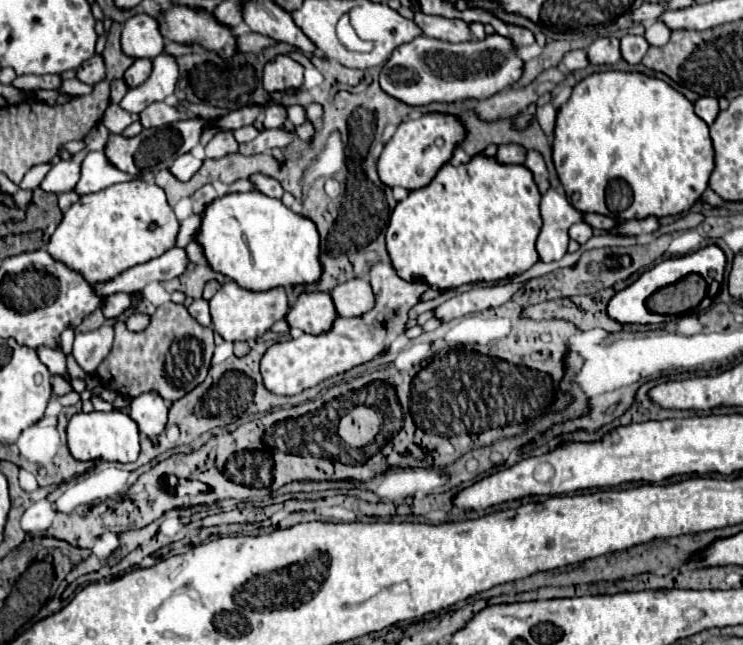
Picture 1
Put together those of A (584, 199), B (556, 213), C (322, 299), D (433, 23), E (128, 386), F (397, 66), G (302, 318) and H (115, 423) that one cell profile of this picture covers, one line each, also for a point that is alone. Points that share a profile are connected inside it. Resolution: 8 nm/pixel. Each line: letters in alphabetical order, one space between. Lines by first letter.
A
B
C G
D
E
F
H

